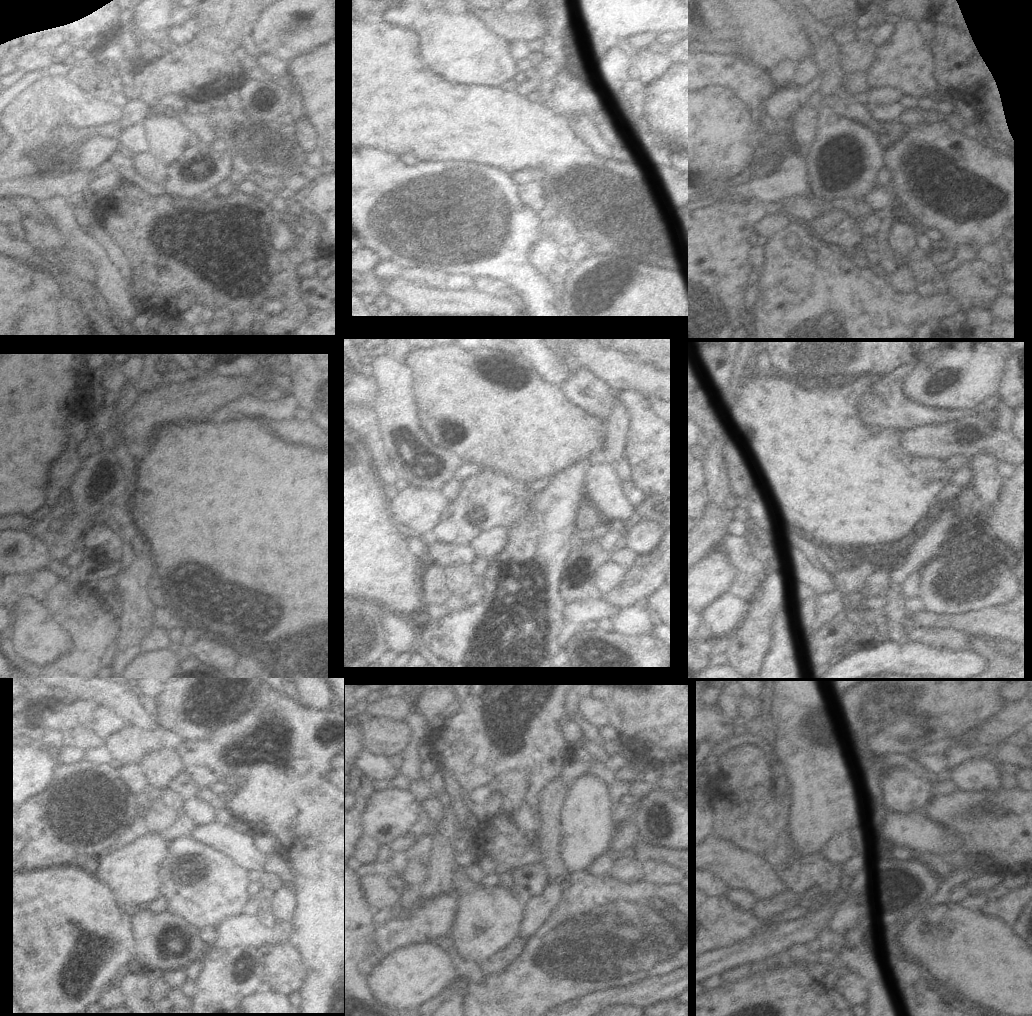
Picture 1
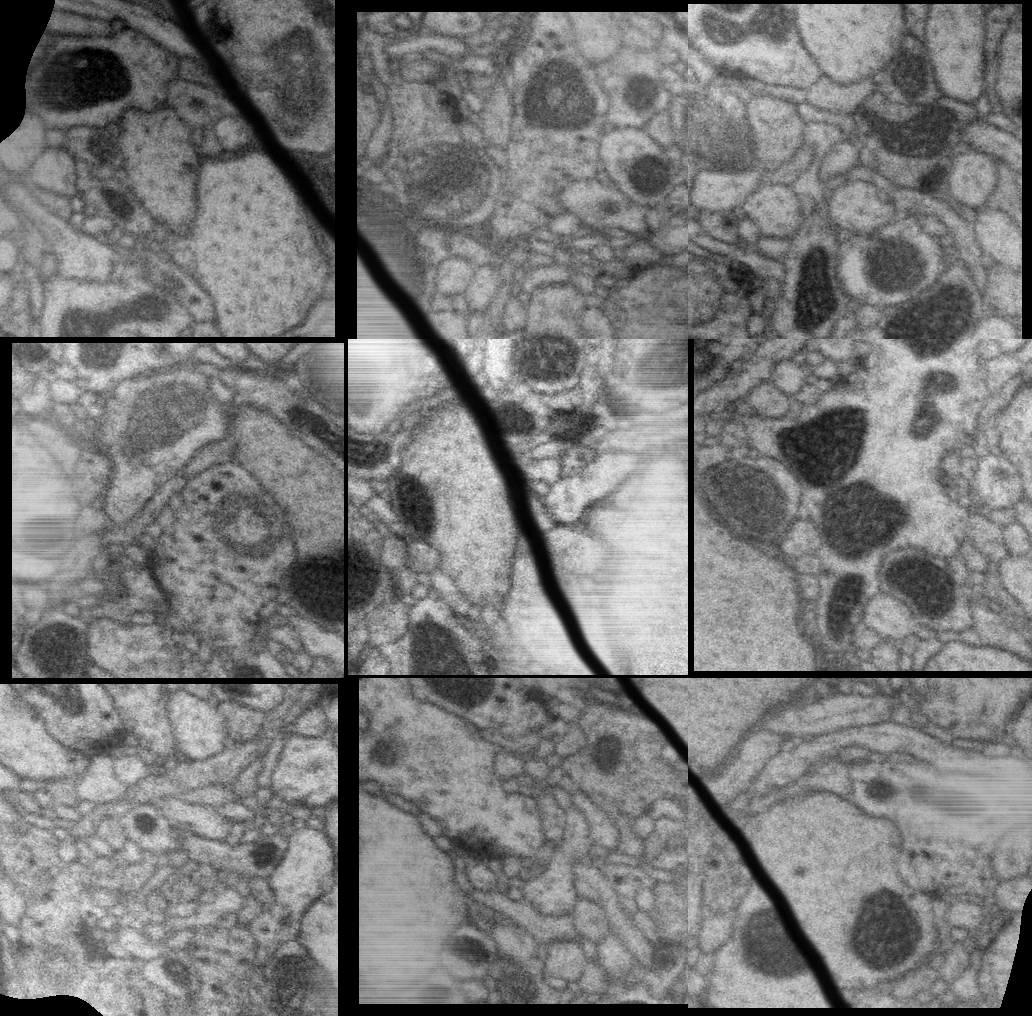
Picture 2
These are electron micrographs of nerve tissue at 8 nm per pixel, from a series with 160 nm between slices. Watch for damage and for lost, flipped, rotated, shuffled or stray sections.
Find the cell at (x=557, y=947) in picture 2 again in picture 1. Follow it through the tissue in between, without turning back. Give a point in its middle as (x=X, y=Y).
(x=168, y=137)

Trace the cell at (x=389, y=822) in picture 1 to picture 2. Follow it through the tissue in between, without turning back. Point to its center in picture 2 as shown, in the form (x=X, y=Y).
(x=837, y=342)

